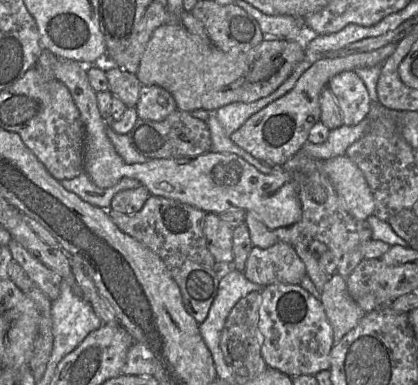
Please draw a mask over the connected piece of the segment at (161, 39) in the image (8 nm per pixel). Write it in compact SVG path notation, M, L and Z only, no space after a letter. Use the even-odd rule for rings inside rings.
M180 22L159 26L152 34L134 74L142 85L156 85L167 90L174 98L178 110L191 112L196 109L216 111L233 102L251 103L273 93L293 72L304 58L302 41L285 38L268 38L250 50L225 52L192 35Z

